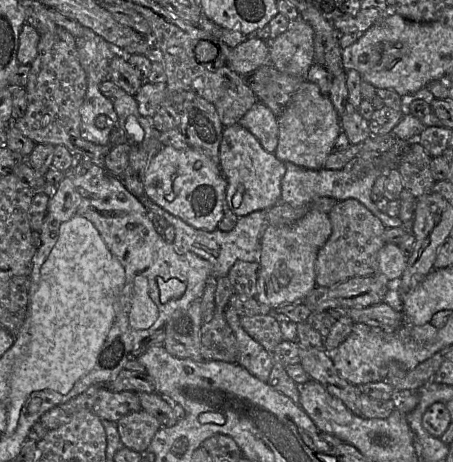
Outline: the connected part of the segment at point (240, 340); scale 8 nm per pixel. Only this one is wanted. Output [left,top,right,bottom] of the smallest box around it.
[224,306,274,382]

